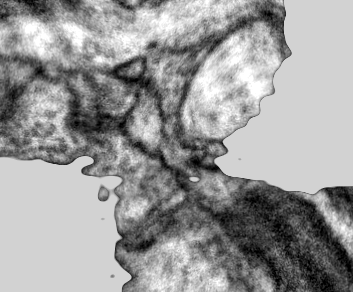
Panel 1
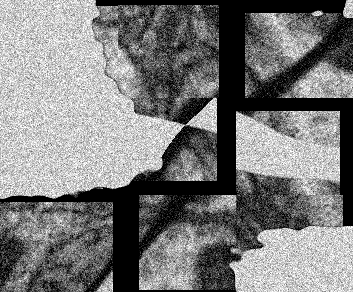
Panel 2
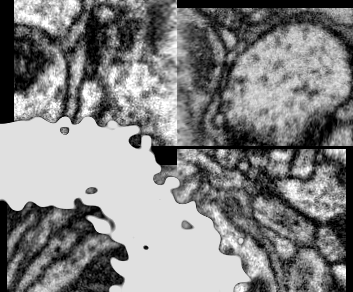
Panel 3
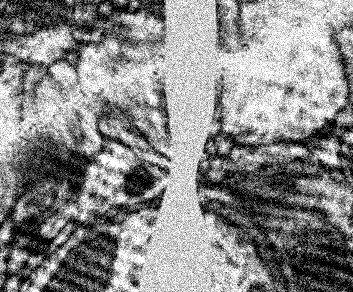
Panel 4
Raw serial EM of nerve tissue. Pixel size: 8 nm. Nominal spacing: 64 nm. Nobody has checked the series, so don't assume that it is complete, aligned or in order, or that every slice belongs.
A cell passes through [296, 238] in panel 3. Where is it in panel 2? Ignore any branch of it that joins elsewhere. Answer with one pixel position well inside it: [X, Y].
[60, 257]

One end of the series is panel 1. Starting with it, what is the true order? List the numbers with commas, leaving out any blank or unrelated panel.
1, 4, 2, 3

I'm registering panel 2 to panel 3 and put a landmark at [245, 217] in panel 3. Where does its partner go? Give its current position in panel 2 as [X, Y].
[103, 249]

